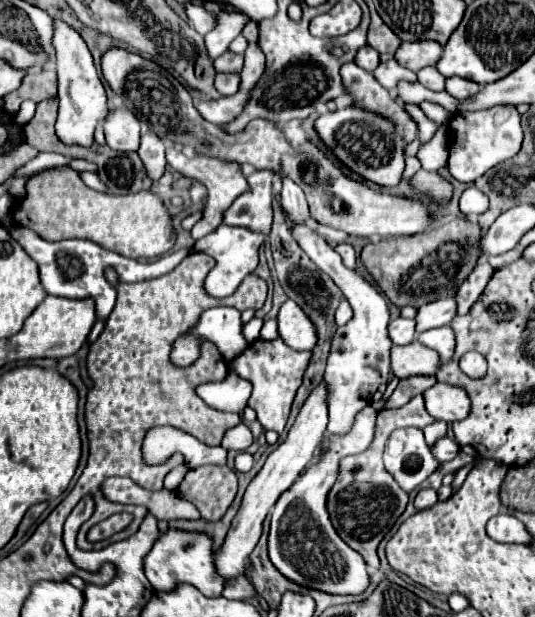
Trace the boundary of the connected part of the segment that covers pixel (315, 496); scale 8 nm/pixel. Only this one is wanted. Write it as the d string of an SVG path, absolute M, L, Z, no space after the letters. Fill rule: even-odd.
M366 406L358 416L356 424L346 436L326 436L322 446L326 444L330 450L326 456L322 454L316 464L312 464L304 476L300 476L276 502L272 510L272 524L270 524L270 536L268 536L268 556L272 564L278 568L282 576L296 582L304 588L322 590L326 594L362 594L370 586L370 574L366 560L354 552L332 528L332 522L328 518L326 510L326 494L330 492L336 474L338 474L338 462L346 454L358 454L364 452L372 438L374 438L374 422L376 422L376 410L372 406Z

